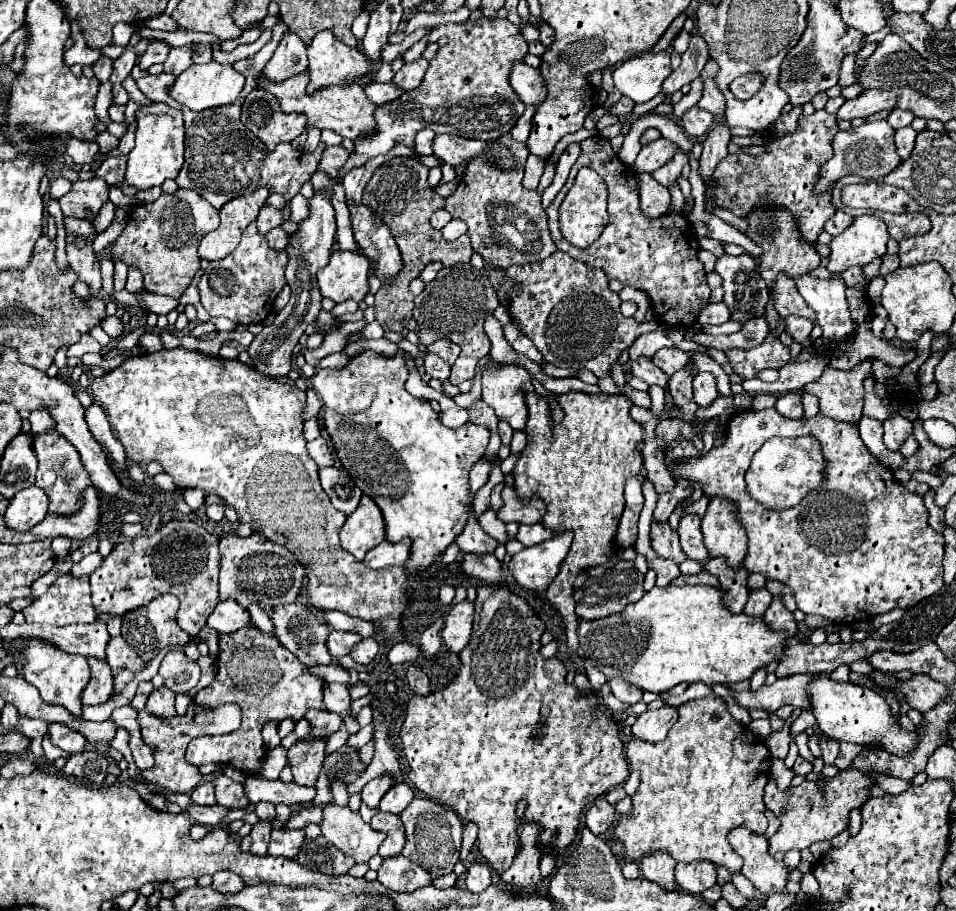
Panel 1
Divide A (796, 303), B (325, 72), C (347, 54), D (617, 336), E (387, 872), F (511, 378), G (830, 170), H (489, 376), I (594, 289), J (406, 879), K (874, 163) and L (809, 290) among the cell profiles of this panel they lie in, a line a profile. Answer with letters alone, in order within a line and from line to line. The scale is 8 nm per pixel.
A
B C
D I
E J
F H
G K
L

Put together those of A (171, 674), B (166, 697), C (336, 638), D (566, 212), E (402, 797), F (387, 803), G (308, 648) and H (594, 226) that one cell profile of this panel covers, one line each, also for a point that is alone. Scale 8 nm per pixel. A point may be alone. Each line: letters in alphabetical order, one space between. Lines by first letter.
A
B
C
D H
E F
G

